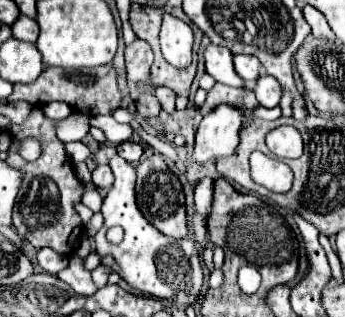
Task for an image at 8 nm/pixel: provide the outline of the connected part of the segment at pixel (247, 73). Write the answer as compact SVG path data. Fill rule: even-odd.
M235 55L233 57L233 65L237 75L245 81L245 83L253 83L259 75L259 59L255 59L255 55Z

